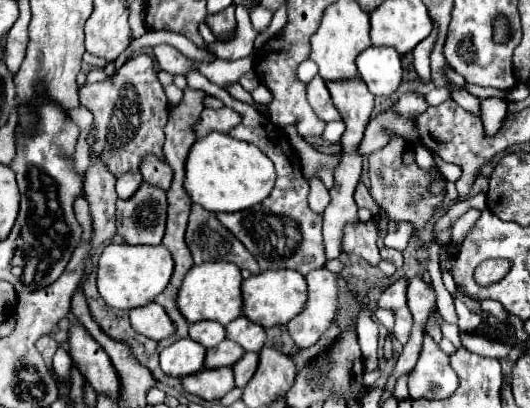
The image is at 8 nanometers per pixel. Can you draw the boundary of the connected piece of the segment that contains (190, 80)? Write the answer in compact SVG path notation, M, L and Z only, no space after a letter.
M197 68L185 72L185 78L187 78L187 84L191 88L199 88L199 90L223 100L225 106L237 110L243 116L243 120L241 120L239 126L235 126L229 132L229 136L233 136L237 140L243 140L243 142L255 144L259 150L263 150L271 158L271 162L275 164L275 170L277 170L277 182L275 182L273 192L269 194L269 198L255 204L255 208L247 208L243 212L233 212L233 214L231 212L227 212L227 214L217 212L215 214L217 220L229 232L233 232L233 236L237 236L237 240L255 256L261 270L293 268L293 270L301 272L303 276L307 276L311 270L323 268L325 262L327 262L325 252L323 252L323 236L321 236L323 214L313 214L309 204L307 204L309 184L303 178L299 158L297 158L295 150L291 148L285 132L279 126L275 126L267 116L257 112L253 106L235 100L223 88L211 84Z

